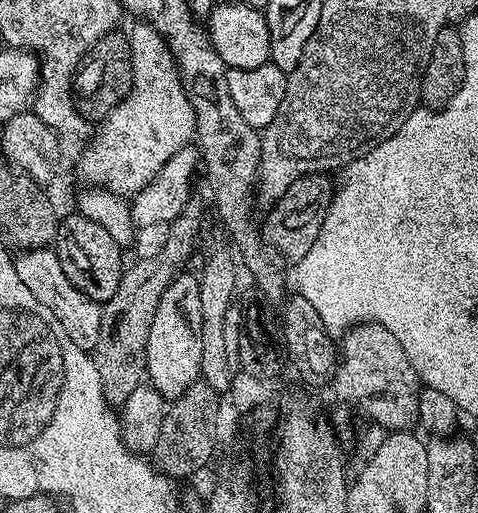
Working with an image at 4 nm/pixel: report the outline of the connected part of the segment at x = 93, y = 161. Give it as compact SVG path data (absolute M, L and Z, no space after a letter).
M135 22L132 25L127 36L133 62L129 94L102 120L99 133L86 141L87 149L79 156L79 176L84 185L106 188L124 198L134 198L142 188L149 186L161 166L165 166L177 150L188 147L195 135L193 106L189 106L179 67L169 46L151 24Z

